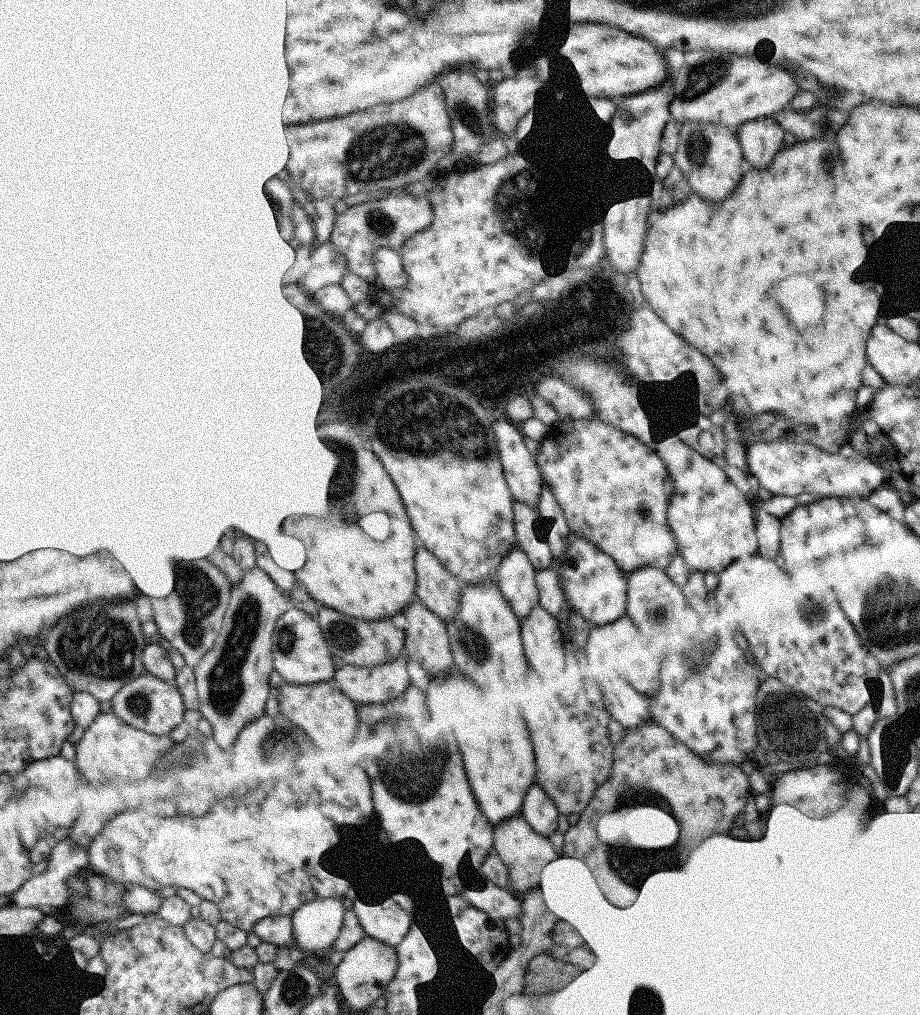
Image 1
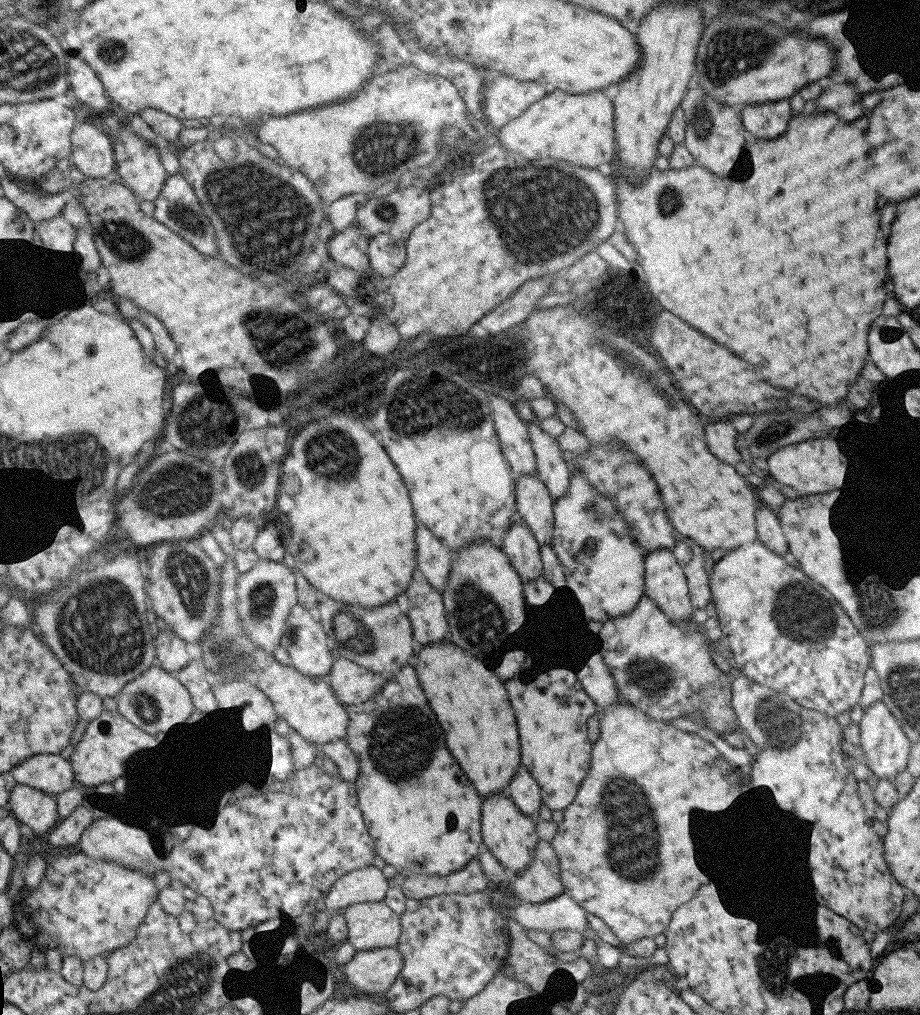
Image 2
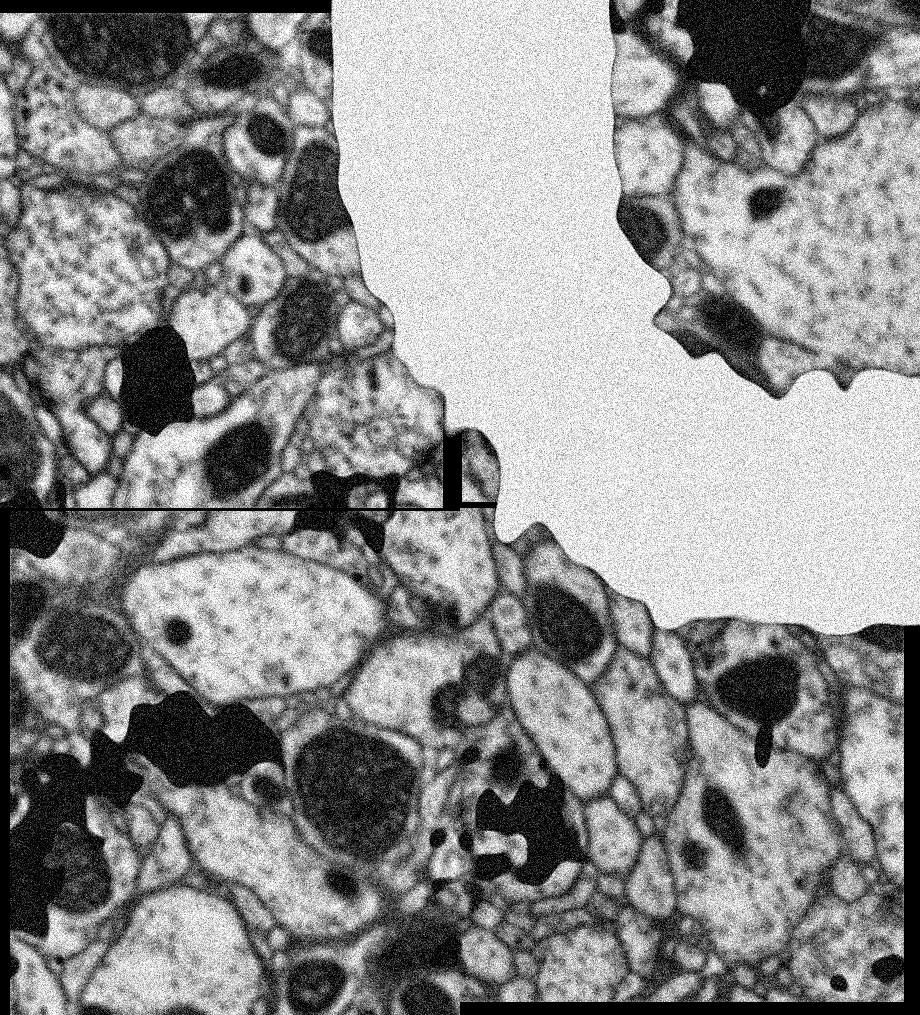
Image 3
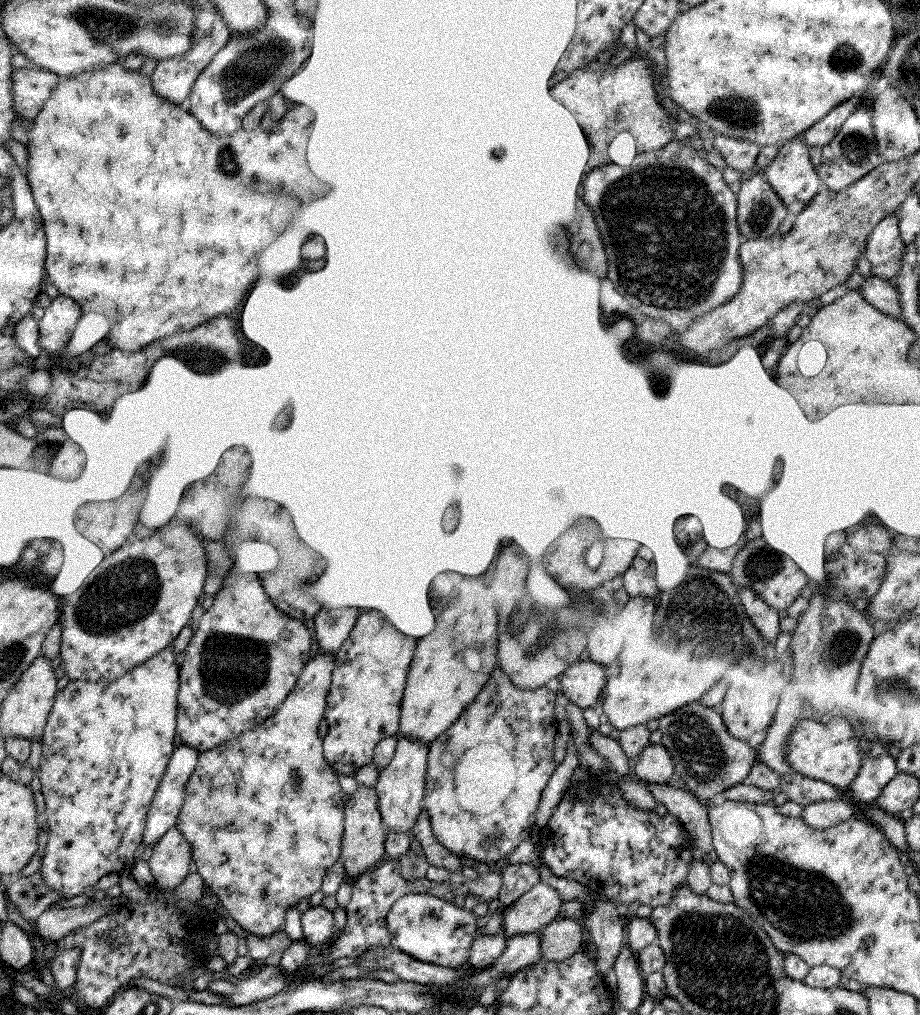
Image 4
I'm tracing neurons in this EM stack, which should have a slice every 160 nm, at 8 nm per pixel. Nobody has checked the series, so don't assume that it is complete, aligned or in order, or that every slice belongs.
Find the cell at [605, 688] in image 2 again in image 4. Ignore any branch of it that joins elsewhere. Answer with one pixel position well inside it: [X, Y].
[335, 620]

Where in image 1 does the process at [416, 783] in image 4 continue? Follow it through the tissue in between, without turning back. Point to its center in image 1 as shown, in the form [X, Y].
[529, 858]

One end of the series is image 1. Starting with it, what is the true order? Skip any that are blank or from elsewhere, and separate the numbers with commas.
1, 2, 3, 4

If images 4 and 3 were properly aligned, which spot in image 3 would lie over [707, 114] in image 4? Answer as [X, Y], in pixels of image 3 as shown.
[305, 682]

